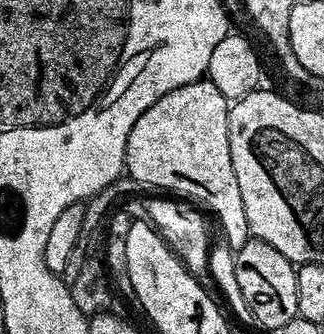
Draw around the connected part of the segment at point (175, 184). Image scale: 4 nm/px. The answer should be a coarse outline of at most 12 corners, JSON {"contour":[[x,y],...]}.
{"contour":[[209,80],[132,124],[125,173],[203,202],[237,252],[252,238]]}

